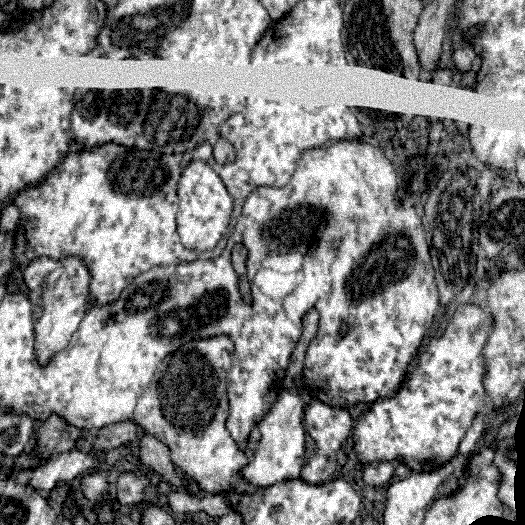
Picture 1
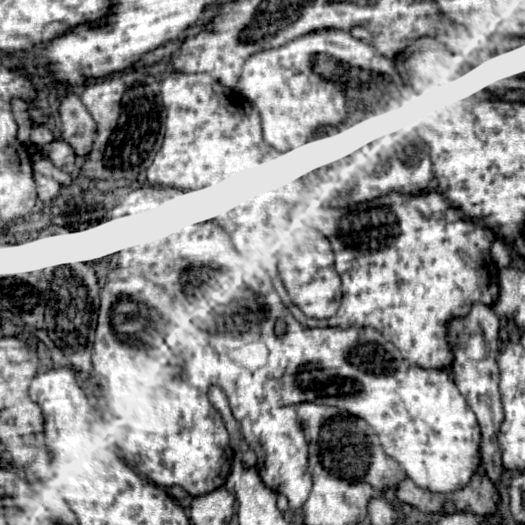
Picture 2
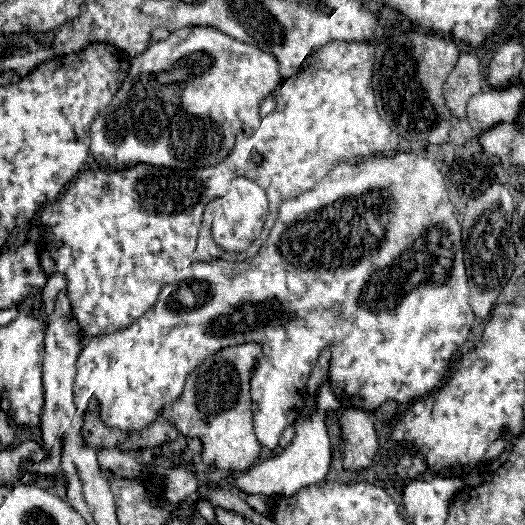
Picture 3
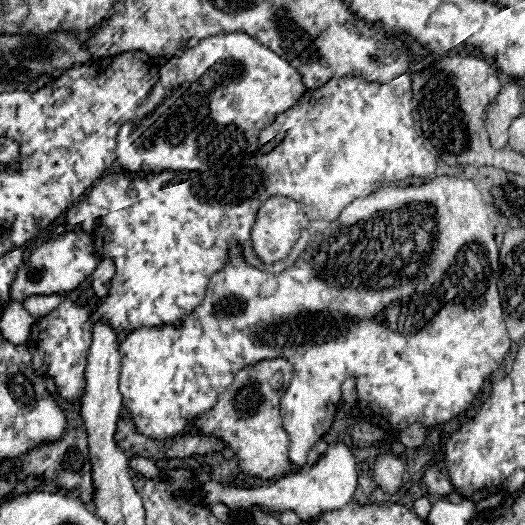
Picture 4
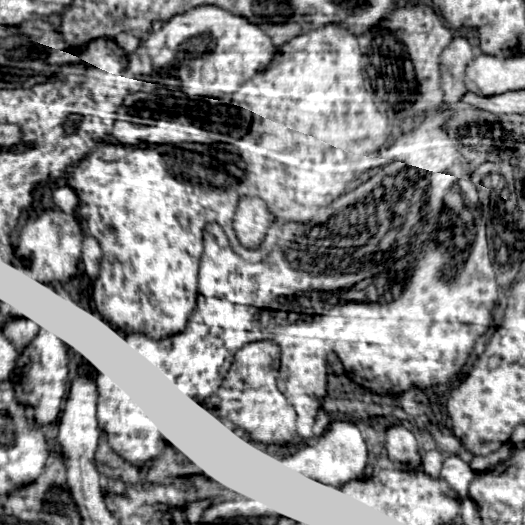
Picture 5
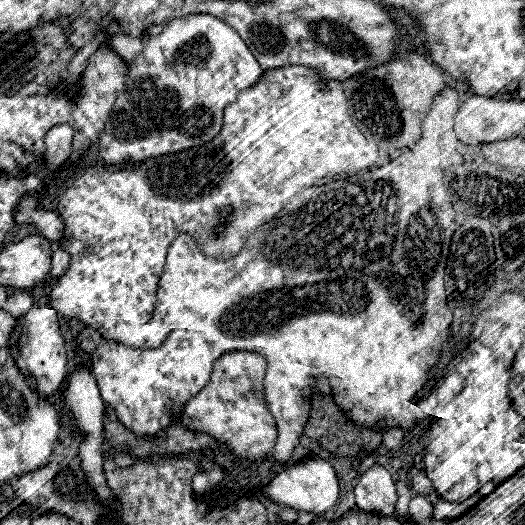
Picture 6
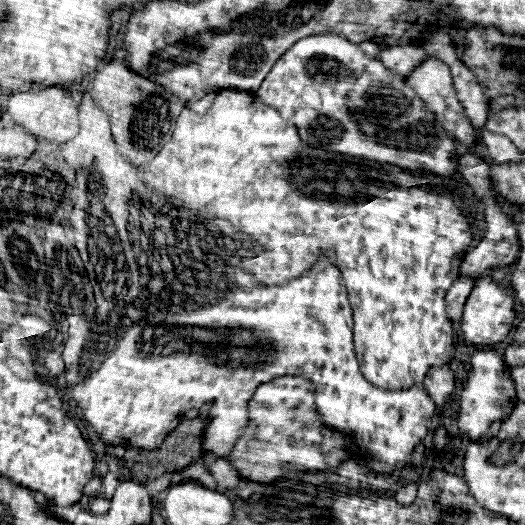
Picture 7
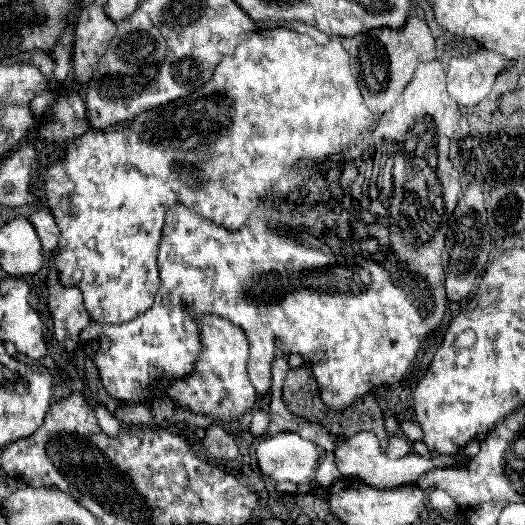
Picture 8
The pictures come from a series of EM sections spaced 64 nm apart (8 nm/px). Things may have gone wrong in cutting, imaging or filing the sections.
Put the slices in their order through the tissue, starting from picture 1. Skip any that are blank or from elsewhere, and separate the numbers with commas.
1, 2, 3, 4, 5, 6, 7, 8

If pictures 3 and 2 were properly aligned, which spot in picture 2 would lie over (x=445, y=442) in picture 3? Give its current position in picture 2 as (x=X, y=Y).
(x=121, y=522)

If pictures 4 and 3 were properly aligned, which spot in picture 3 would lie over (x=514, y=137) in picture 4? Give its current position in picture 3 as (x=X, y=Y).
(x=474, y=114)

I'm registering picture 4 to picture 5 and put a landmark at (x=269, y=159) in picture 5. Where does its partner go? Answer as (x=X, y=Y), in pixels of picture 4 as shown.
(x=300, y=164)

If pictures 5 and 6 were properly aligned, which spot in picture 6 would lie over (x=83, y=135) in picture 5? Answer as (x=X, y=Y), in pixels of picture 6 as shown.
(x=70, y=154)

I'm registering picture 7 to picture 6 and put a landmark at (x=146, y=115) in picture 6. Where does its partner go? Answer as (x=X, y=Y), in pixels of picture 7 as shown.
(x=391, y=124)

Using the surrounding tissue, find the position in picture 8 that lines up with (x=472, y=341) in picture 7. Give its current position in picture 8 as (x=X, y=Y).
(x=30, y=269)

